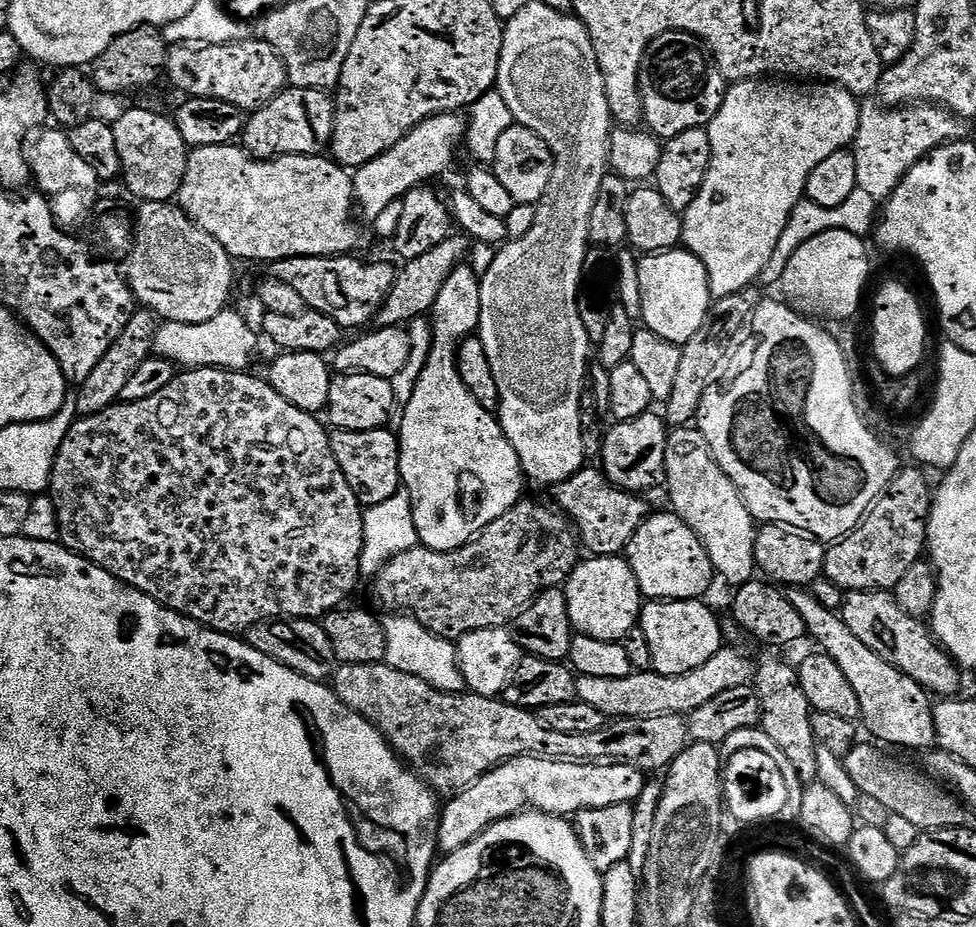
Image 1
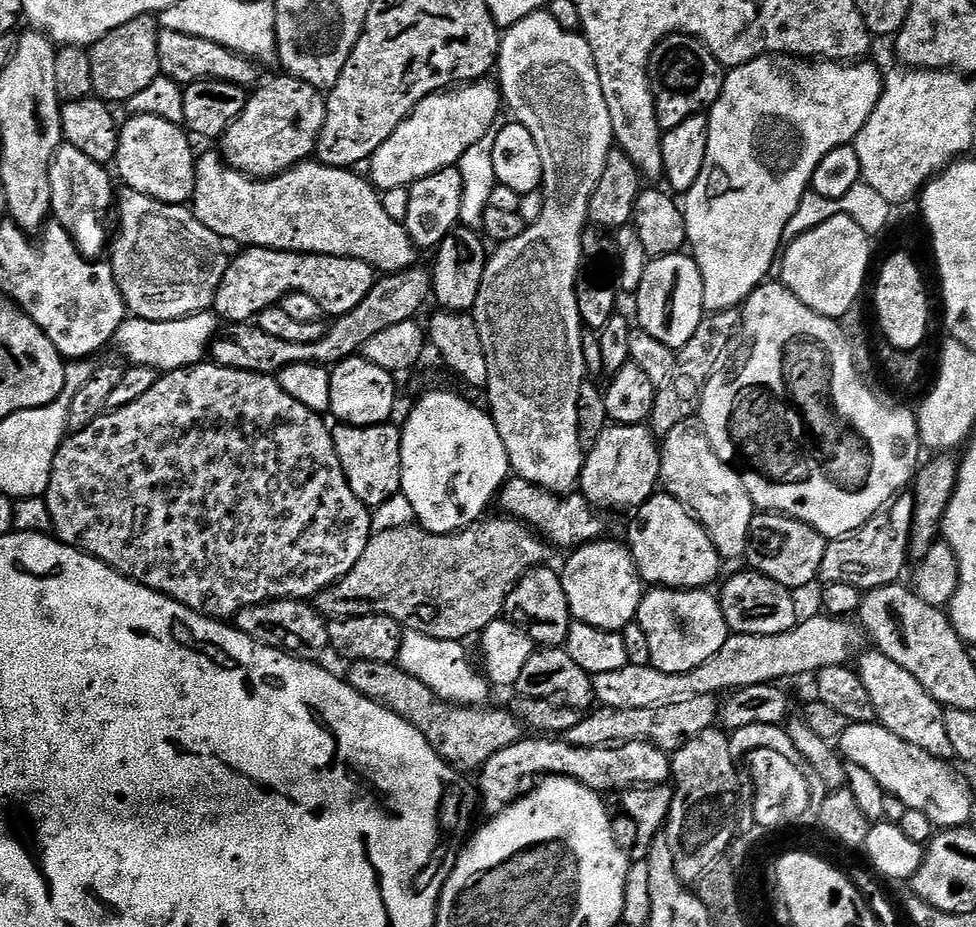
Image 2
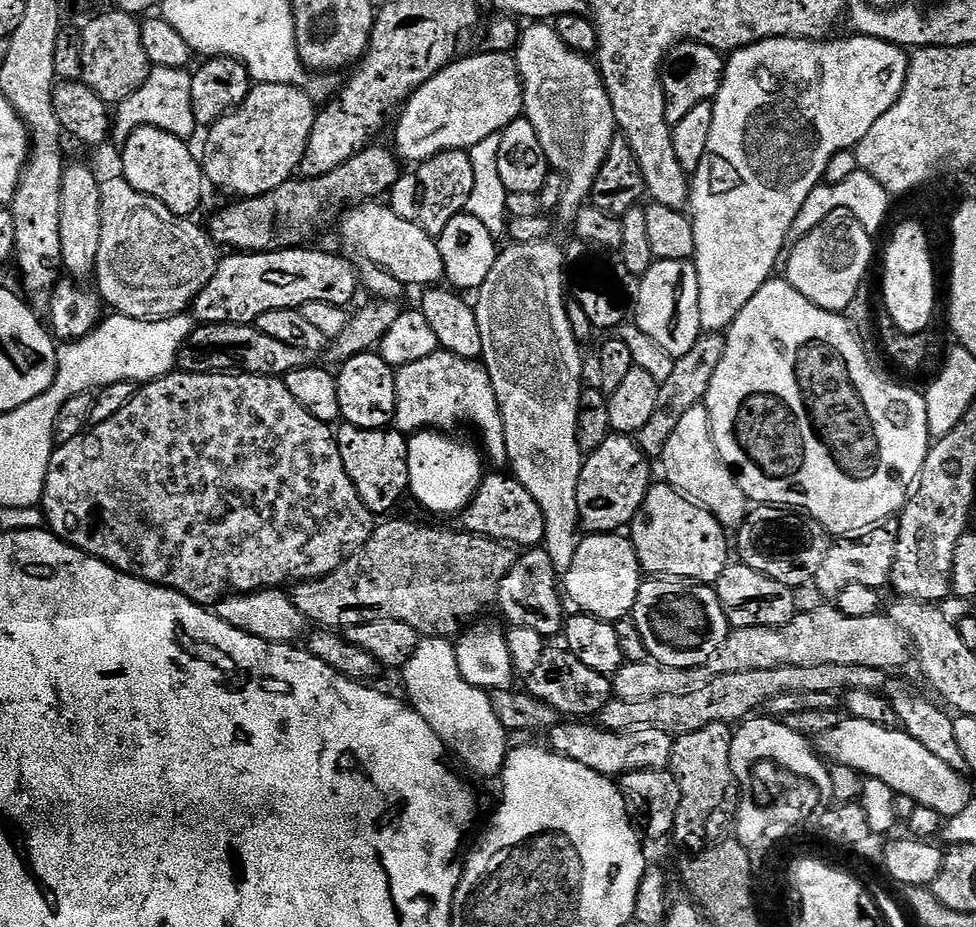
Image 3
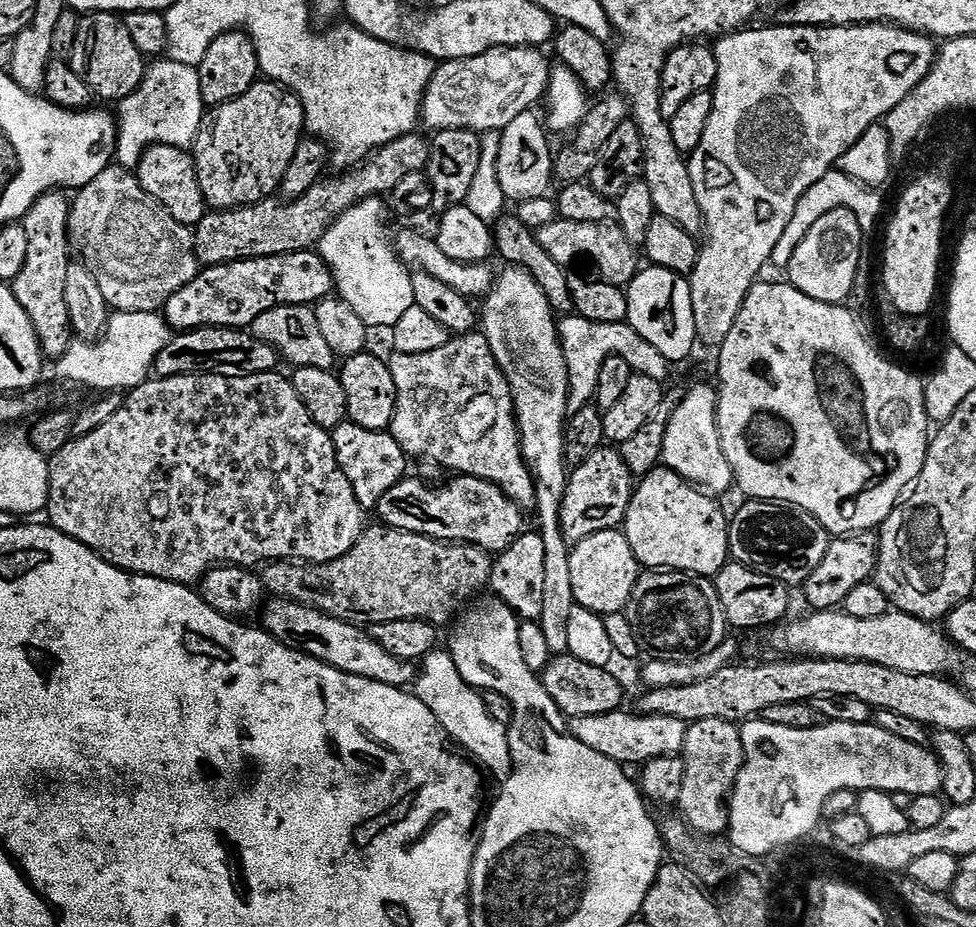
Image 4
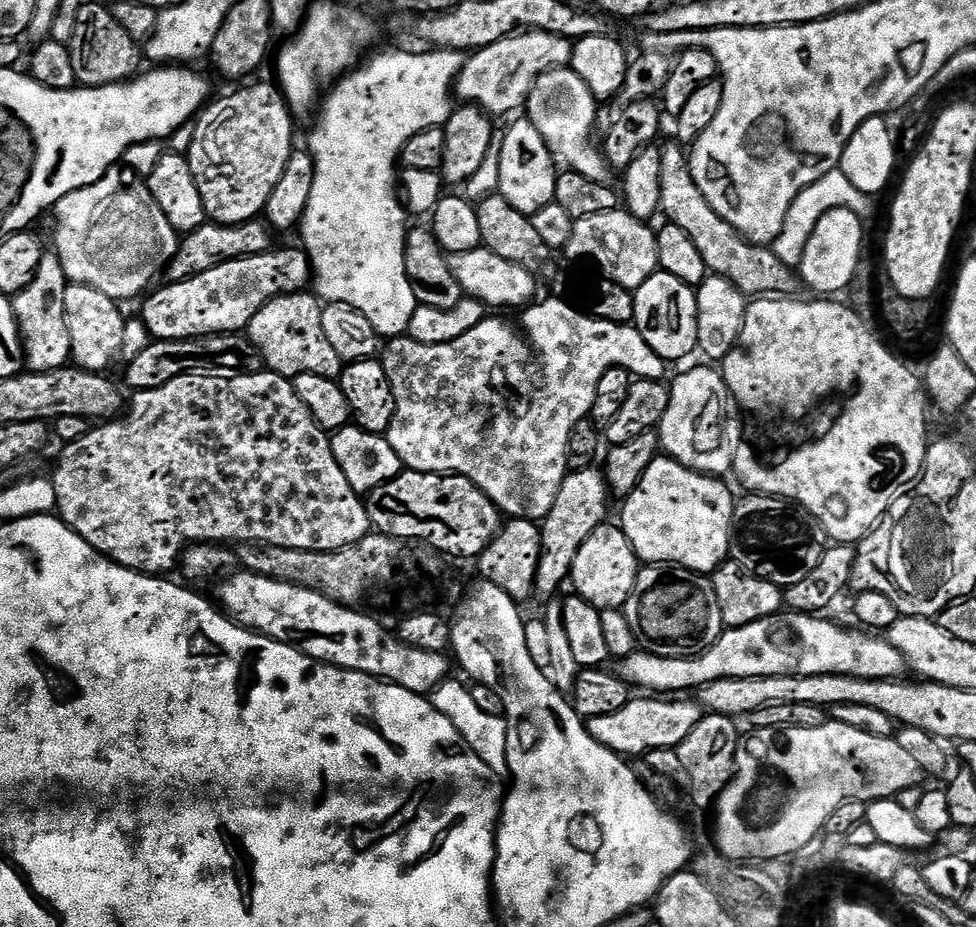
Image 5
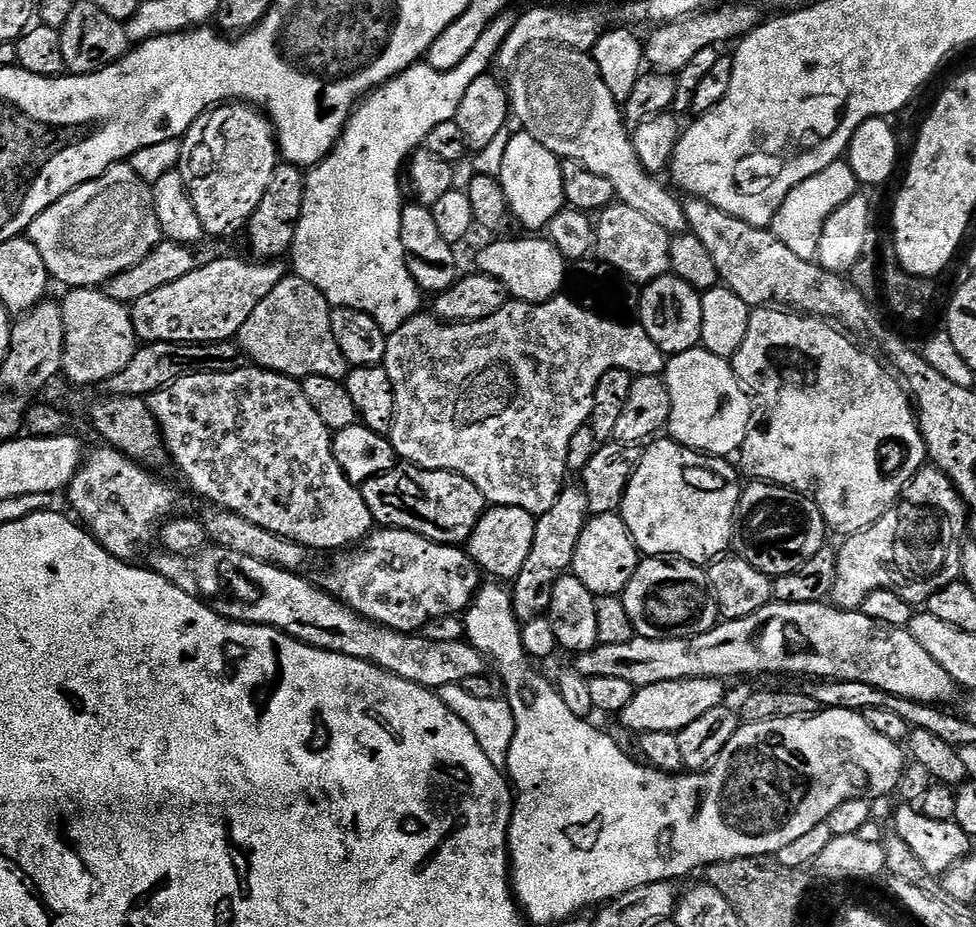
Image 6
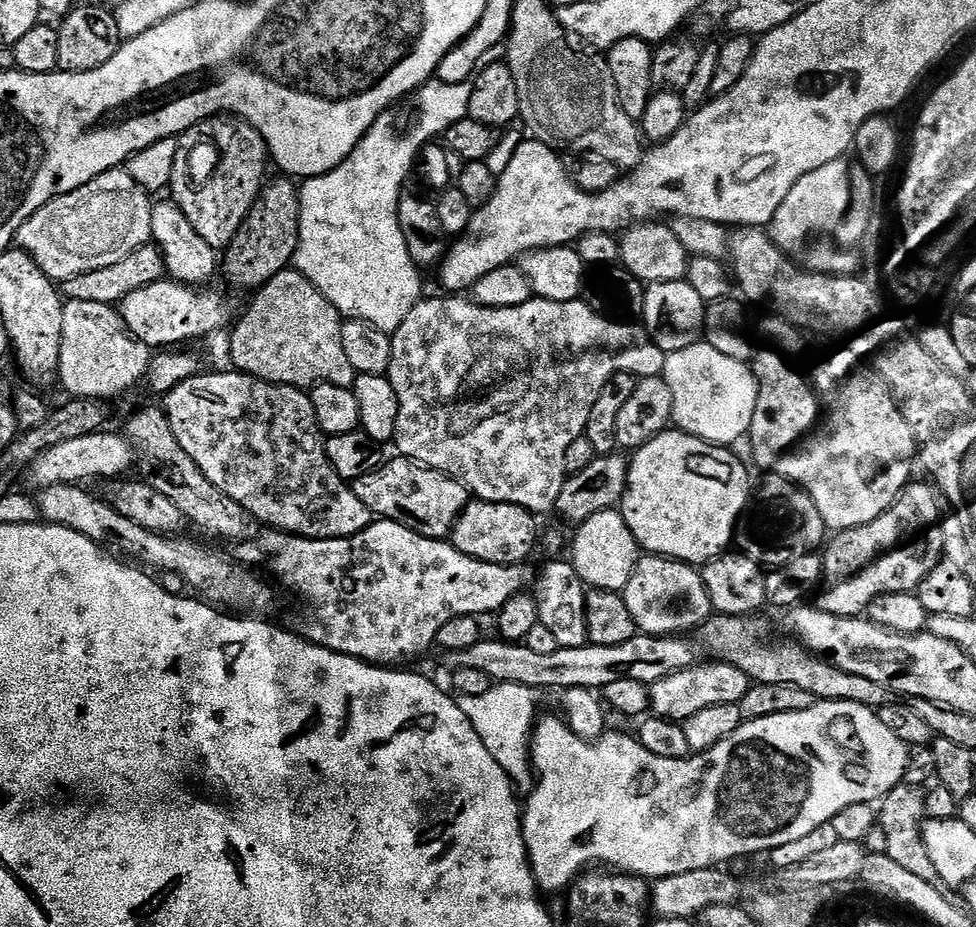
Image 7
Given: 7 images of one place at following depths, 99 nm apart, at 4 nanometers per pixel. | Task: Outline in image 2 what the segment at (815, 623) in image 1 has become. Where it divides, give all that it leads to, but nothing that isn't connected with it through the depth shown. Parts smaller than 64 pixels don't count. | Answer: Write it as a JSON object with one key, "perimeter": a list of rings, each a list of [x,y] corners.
{"perimeter":[[[875,650],[861,654],[858,671],[862,686],[866,686],[866,694],[870,694],[876,719],[883,728],[902,738],[902,742],[910,742],[910,746],[926,750],[926,754],[930,754],[936,760],[948,762],[953,759],[950,734],[946,734],[945,709],[937,700],[930,698],[930,694],[926,694],[922,682],[918,682],[914,674],[902,670],[898,662],[890,662],[886,654]]]}

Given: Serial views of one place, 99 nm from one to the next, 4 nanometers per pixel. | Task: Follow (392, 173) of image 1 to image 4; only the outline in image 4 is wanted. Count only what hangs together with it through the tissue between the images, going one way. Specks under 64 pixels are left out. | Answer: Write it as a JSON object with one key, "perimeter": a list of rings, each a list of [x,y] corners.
{"perimeter":[[[495,48],[494,50],[486,50],[486,54],[478,54],[474,58],[462,58],[461,60],[445,60],[437,67],[436,72],[432,76],[432,81],[428,83],[428,89],[424,95],[424,111],[422,113],[423,127],[432,128],[433,133],[441,132],[442,130],[458,130],[465,128],[471,132],[500,132],[506,126],[510,126],[510,122],[514,122],[514,118],[518,118],[518,114],[529,111],[532,104],[541,103],[542,97],[545,95],[548,78],[550,75],[550,63],[544,57],[545,53],[538,48]]]}

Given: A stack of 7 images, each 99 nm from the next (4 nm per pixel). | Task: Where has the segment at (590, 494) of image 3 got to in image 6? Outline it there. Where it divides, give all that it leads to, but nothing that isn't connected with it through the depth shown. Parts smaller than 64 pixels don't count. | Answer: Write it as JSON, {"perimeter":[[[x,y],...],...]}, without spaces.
{"perimeter":[[[580,486],[575,487],[564,487],[558,494],[554,506],[550,506],[550,510],[546,510],[541,516],[536,517],[534,546],[530,546],[530,554],[527,556],[522,570],[510,584],[514,614],[521,622],[533,620],[547,613],[552,601],[554,586],[560,581],[561,576],[565,575],[572,567],[578,538],[590,519],[588,499],[584,494],[584,489]]]}

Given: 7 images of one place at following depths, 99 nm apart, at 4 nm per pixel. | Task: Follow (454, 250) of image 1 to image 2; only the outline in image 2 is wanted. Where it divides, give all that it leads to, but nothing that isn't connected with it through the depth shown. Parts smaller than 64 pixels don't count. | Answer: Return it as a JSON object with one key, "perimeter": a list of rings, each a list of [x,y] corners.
{"perimeter":[[[413,266],[401,272],[389,272],[377,279],[376,285],[345,316],[335,317],[327,325],[326,331],[318,342],[295,344],[282,342],[282,338],[273,338],[266,334],[255,323],[245,322],[233,324],[228,333],[217,335],[210,349],[211,363],[223,368],[233,368],[243,372],[257,372],[263,376],[278,374],[286,366],[295,364],[323,364],[335,366],[346,358],[363,353],[366,342],[374,338],[374,334],[382,334],[390,326],[398,326],[398,322],[416,320],[423,310],[424,303],[432,296],[432,278],[427,267]]]}

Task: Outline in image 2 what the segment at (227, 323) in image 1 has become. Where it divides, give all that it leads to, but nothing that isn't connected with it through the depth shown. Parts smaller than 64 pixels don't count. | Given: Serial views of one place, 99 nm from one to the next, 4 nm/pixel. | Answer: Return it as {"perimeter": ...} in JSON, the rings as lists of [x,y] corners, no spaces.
{"perimeter":[[[215,311],[200,312],[196,316],[183,316],[177,320],[138,320],[125,318],[116,331],[115,347],[120,347],[123,359],[129,365],[155,368],[157,373],[173,372],[199,364],[209,355],[212,341],[218,335],[218,317]]]}

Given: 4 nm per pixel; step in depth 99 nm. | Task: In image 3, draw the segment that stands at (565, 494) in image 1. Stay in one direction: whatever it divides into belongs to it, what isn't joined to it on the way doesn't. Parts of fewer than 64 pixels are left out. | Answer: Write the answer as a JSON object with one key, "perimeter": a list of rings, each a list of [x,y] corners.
{"perimeter":[[[511,474],[485,475],[468,507],[459,513],[458,520],[463,531],[489,536],[491,540],[507,542],[524,550],[543,545],[544,542],[542,510],[538,502],[534,502],[530,490],[526,490],[526,486],[522,486],[522,482],[518,482]]]}

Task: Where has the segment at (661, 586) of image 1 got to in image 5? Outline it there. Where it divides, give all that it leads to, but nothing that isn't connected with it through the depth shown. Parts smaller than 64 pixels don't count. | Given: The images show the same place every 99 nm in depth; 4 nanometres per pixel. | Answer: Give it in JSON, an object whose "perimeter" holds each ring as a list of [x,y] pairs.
{"perimeter":[[[663,454],[650,462],[638,486],[634,486],[629,496],[623,497],[624,509],[618,519],[618,527],[626,534],[637,560],[645,565],[671,564],[678,568],[689,568],[691,572],[715,572],[730,556],[732,515],[737,505],[737,501],[732,500],[731,490],[724,483],[723,479],[696,472]]]}

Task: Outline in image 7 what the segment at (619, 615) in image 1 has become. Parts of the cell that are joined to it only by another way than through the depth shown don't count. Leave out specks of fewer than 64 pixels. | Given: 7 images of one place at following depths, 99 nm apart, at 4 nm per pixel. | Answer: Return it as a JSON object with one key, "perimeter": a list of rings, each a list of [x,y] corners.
{"perimeter":[[[611,508],[602,510],[602,514],[594,514],[594,518],[586,518],[575,529],[576,537],[571,537],[570,562],[580,579],[588,588],[601,588],[611,592],[623,593],[626,582],[630,582],[630,574],[634,574],[634,566],[640,561],[642,549],[634,538],[630,526],[626,526],[623,511]]]}

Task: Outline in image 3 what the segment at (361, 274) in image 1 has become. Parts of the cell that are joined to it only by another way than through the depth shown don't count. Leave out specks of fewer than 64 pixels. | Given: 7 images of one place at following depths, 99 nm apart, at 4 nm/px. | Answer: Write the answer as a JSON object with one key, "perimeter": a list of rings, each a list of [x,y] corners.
{"perimeter":[[[312,246],[280,248],[276,252],[228,254],[216,265],[214,278],[190,305],[200,324],[251,324],[266,310],[303,309],[310,302],[348,306],[358,292],[358,272],[348,260],[332,252],[315,252]]]}

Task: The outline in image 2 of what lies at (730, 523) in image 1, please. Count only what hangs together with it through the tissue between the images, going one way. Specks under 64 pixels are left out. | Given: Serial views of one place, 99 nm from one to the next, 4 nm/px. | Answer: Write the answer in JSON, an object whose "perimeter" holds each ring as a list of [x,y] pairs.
{"perimeter":[[[699,419],[674,426],[660,444],[660,484],[667,495],[682,502],[708,532],[718,554],[725,561],[741,559],[748,545],[748,531],[754,505],[740,476],[714,454]]]}

